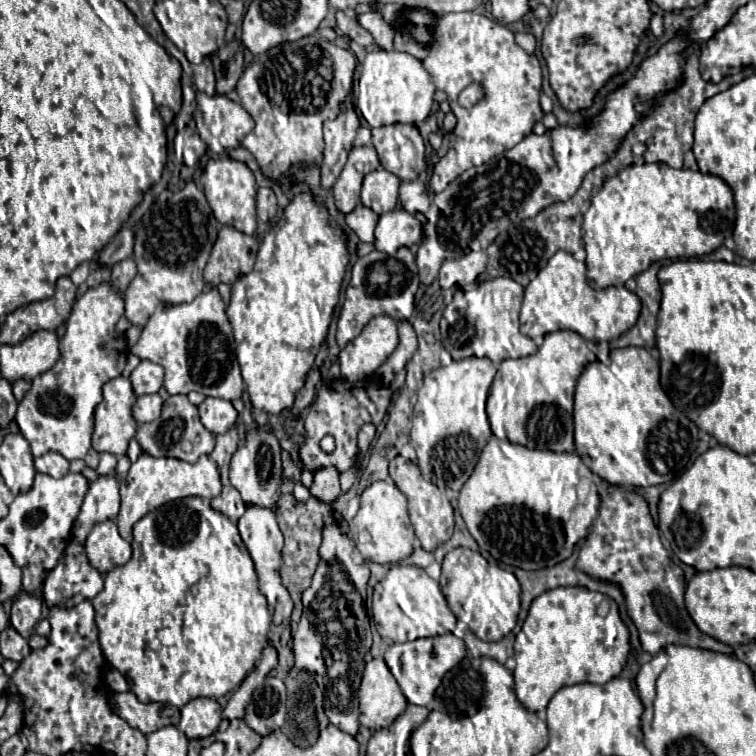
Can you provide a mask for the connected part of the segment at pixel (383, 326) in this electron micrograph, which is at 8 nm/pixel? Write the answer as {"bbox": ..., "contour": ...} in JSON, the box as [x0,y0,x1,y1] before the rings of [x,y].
{"bbox":[338,316,398,382],"contour":[[[390,316],[372,318],[360,336],[338,354],[340,376],[348,382],[358,382],[374,374],[374,370],[386,362],[398,346],[398,326]]]}

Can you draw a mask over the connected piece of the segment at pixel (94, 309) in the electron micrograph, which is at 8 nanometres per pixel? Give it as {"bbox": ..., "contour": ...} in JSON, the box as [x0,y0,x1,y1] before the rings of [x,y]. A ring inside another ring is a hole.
{"bbox":[16,284,128,460],"contour":[[[110,284],[90,288],[82,298],[74,302],[72,314],[66,320],[66,334],[60,340],[62,356],[50,370],[38,374],[32,380],[32,388],[28,390],[24,400],[18,404],[16,422],[22,436],[28,440],[34,456],[42,456],[54,450],[54,452],[60,452],[64,458],[74,460],[74,458],[84,458],[86,452],[90,450],[92,430],[94,430],[94,408],[102,398],[102,386],[108,380],[120,376],[126,364],[126,354],[128,354],[126,340],[116,332],[116,322],[122,314],[124,314],[122,294],[116,292]]]}

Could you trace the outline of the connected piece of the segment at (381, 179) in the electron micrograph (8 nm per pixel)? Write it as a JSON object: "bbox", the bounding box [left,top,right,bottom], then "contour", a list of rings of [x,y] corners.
{"bbox":[362,168,400,214],"contour":[[[378,168],[364,176],[362,204],[374,210],[376,214],[390,212],[398,202],[398,186],[400,186],[400,180],[392,172]]]}

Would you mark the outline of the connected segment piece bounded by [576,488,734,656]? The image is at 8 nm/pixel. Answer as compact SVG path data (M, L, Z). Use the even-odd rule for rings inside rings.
M616 488L602 498L598 520L592 524L576 564L588 576L616 582L622 588L626 596L626 610L638 628L642 648L648 654L654 656L670 644L714 650L722 654L734 652L734 646L710 638L690 620L684 606L684 574L680 566L670 560L660 542L658 528L648 512L648 504L636 492Z

